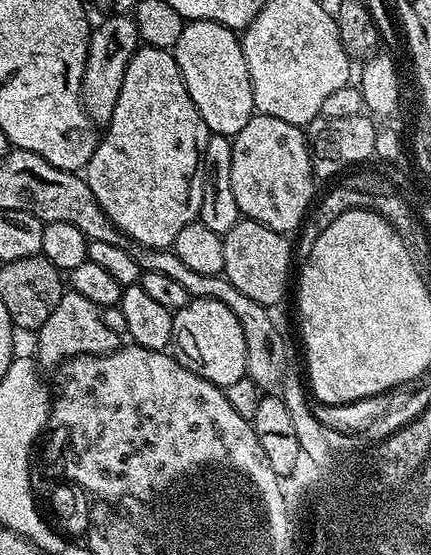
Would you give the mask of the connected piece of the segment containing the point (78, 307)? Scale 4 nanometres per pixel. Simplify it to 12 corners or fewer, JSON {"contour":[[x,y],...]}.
{"contour":[[63,290],[37,331],[39,368],[120,345],[88,297]]}

